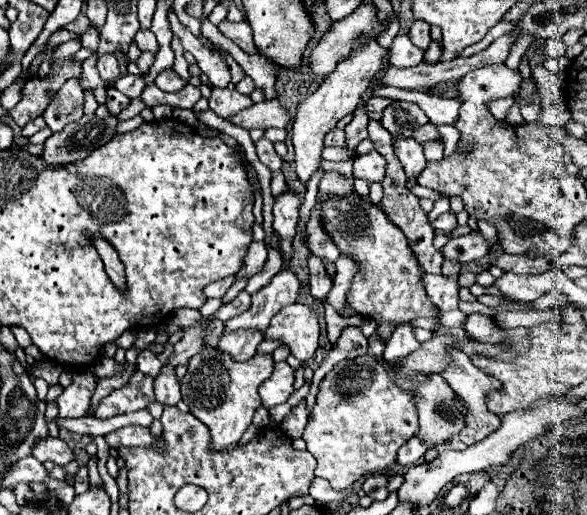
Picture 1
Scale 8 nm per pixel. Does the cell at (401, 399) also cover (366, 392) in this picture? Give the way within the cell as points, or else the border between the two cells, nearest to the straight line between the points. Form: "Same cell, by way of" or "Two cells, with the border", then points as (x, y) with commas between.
Same cell, by way of (391, 409)

